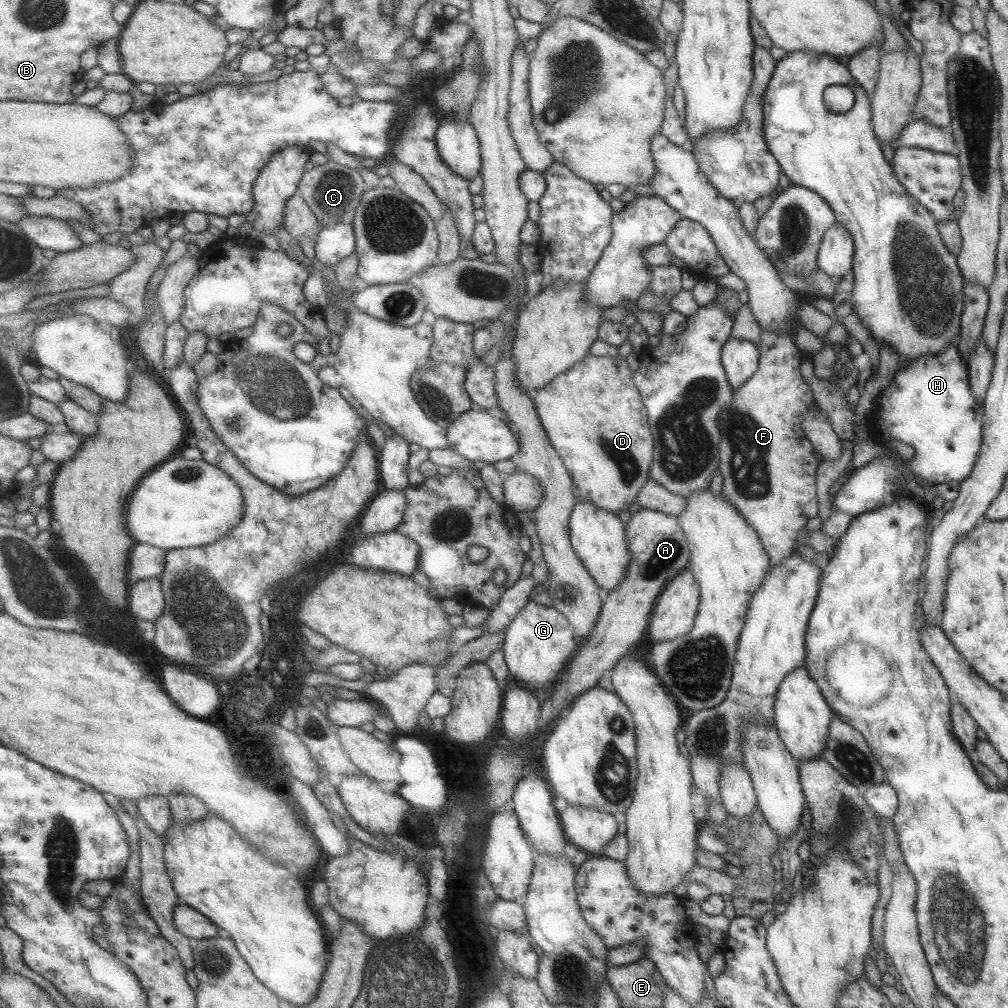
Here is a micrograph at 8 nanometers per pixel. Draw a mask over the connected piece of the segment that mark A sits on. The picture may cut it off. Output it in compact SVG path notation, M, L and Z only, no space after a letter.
M641 509L634 515L626 516L625 521L627 545L630 547L631 552L631 566L627 577L624 578L618 588L604 595L602 612L599 620L596 621L595 628L592 629L591 636L580 646L580 651L576 653L572 665L569 666L567 672L563 674L563 677L554 688L552 697L554 709L551 713L542 715L541 734L544 726L550 724L550 721L556 720L566 706L573 706L578 696L584 694L588 689L596 687L600 677L604 673L610 674L616 663L635 648L639 640L642 640L647 626L649 626L655 602L659 599L661 592L666 589L668 582L673 580L676 574L680 574L681 570L689 568L689 545L684 532L680 528L677 516L656 512L656 510Z

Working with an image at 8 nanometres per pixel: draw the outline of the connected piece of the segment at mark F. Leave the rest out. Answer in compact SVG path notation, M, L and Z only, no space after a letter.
M763 330L761 332L762 348L760 349L758 370L749 378L740 388L734 388L735 398L728 406L722 409L719 414L718 426L721 432L721 441L719 444L720 466L719 470L723 476L723 486L721 494L723 494L735 507L740 511L740 515L744 516L746 523L756 530L760 535L760 541L764 546L764 551L770 555L770 565L780 565L784 559L790 557L796 550L798 543L798 534L806 527L808 520L814 519L818 515L818 496L817 489L817 468L820 460L814 456L813 444L808 440L803 427L803 416L809 411L809 407L813 404L815 398L811 386L805 381L803 369L807 365L804 352L796 347L795 341L790 332L779 332L778 334L772 330Z

